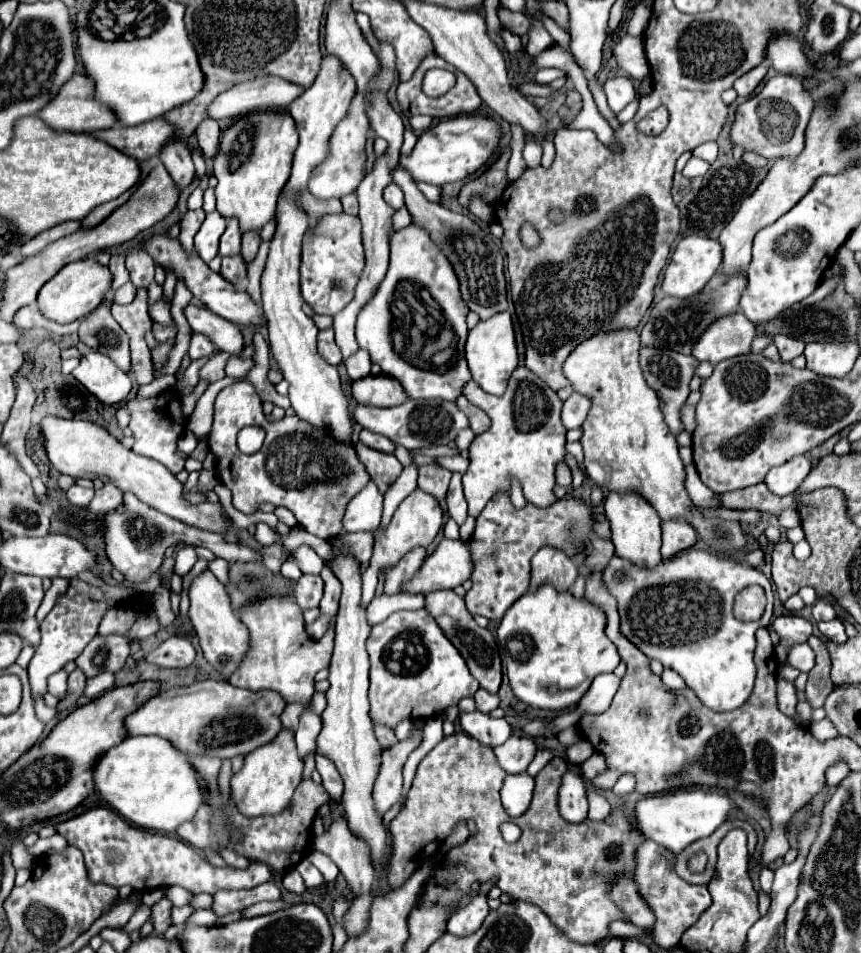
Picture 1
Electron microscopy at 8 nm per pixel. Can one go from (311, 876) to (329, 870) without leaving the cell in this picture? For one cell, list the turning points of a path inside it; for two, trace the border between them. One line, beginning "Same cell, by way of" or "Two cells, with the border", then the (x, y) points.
Two cells, with the border (309, 857), (312, 861), (312, 864), (314, 864), (314, 866), (321, 872), (321, 875), (324, 877), (324, 882)

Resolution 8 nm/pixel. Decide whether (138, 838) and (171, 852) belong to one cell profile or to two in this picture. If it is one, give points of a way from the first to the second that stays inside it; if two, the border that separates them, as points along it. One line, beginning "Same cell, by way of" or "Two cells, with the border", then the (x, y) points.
Same cell, by way of (154, 841)

